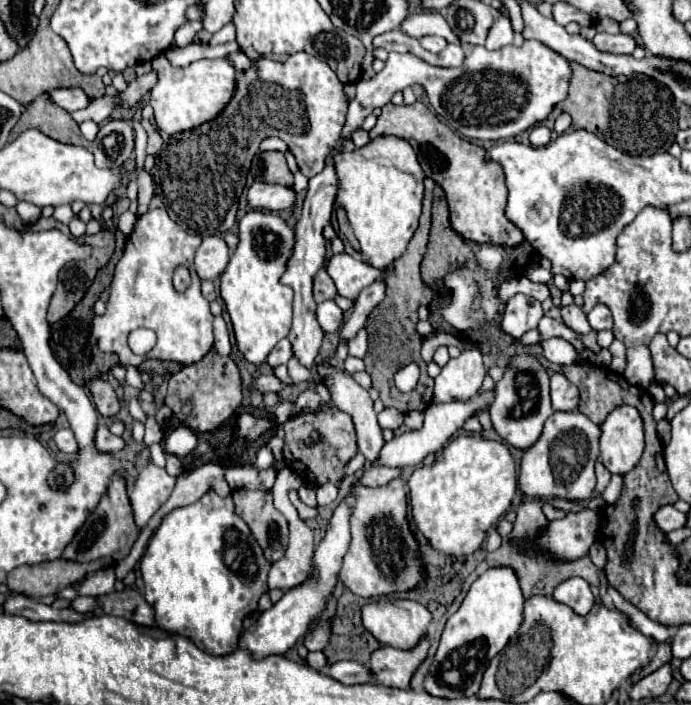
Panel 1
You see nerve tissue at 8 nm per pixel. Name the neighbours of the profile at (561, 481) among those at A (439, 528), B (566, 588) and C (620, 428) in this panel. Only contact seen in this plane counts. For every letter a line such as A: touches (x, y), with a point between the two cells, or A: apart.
A: touches (517, 479)
B: apart
C: touches (599, 442)

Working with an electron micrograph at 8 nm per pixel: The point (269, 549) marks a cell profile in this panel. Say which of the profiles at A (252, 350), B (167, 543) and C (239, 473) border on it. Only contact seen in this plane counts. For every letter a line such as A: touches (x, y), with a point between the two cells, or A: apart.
A: apart
B: touches (250, 530)
C: touches (251, 489)

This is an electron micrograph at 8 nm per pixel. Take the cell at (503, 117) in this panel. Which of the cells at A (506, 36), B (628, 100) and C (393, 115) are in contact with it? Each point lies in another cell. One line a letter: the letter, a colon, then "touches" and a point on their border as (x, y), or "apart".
A: touches (496, 49)
B: touches (569, 84)
C: touches (455, 130)

